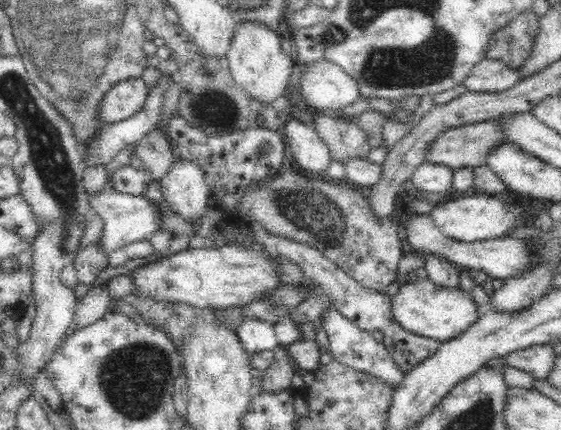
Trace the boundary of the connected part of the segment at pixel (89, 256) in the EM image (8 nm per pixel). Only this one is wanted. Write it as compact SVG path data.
M100 240L92 242L79 251L74 258L73 266L76 269L78 283L92 288L98 274L108 265L108 255Z

